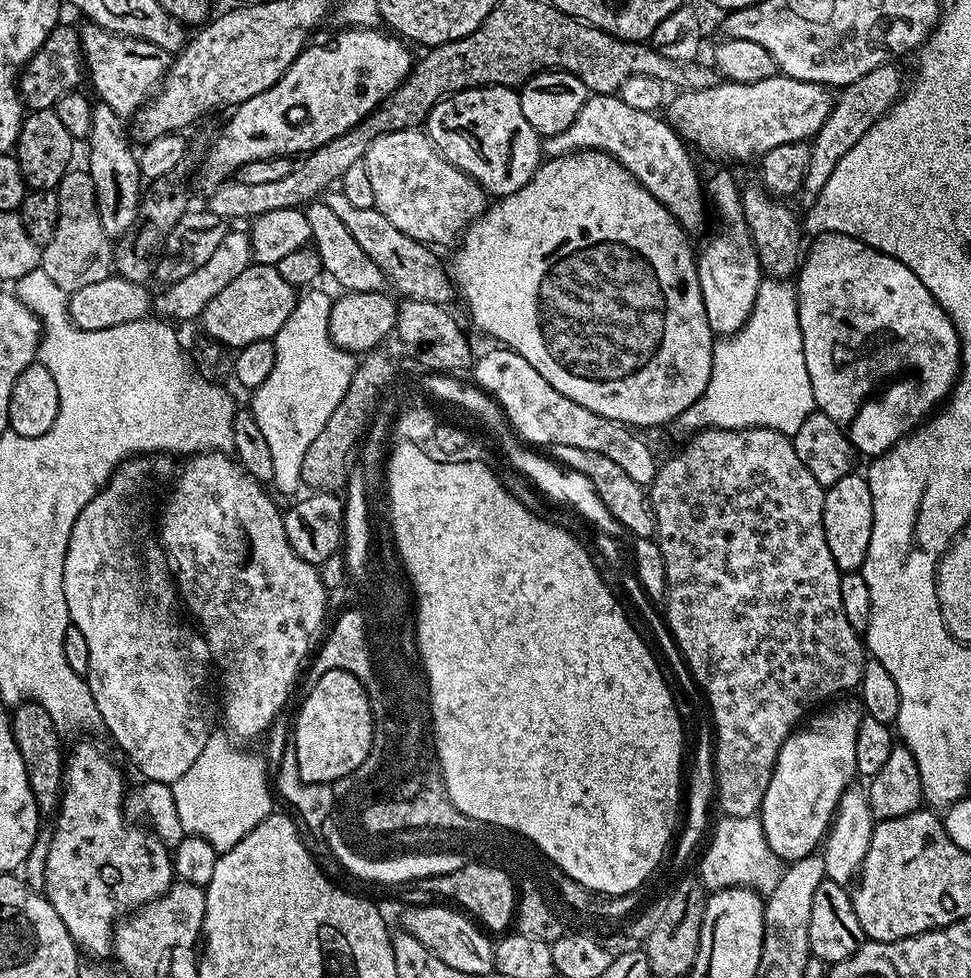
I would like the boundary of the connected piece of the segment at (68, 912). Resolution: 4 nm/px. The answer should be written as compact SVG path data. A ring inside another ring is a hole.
M80 740L73 748L71 745L66 756L64 794L58 809L60 829L48 852L48 886L44 892L54 910L58 910L62 926L70 930L77 949L84 954L89 952L92 958L104 958L100 956L113 951L114 929L122 914L158 899L174 883L172 852L153 831L130 822L125 813L125 799L124 776L119 766L92 740Z

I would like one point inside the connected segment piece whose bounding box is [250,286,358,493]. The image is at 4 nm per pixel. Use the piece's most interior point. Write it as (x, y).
(311, 375)

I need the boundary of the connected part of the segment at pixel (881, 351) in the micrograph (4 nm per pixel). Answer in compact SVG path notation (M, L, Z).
M822 232L813 240L816 241L809 246L808 253L805 254L804 261L800 264L800 273L796 276L796 324L800 327L800 356L804 359L808 388L812 391L813 402L820 407L819 415L845 441L848 439L860 452L873 451L872 453L875 453L876 444L882 443L884 436L897 437L900 434L898 433L900 427L907 422L908 416L923 410L924 403L927 402L928 395L932 392L932 379L936 376L936 340L932 337L932 324L928 321L927 314L924 313L925 297L918 291L908 270L900 267L899 262L852 239L851 236L843 236L841 232Z

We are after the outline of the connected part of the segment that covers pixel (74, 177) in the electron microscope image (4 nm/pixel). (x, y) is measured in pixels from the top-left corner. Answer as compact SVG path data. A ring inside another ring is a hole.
M73 167L60 179L54 191L58 196L58 224L53 238L43 245L40 267L46 270L55 284L71 294L82 290L82 286L102 282L107 276L113 275L114 240L103 229L96 205L94 180L87 170Z

